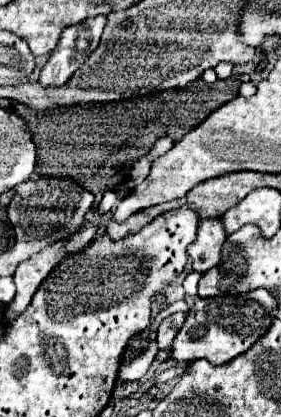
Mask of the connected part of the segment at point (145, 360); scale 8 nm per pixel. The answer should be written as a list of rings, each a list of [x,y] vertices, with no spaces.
[[[154,340],[154,342],[150,342],[148,350],[146,350],[142,356],[135,358],[129,365],[121,366],[118,376],[121,379],[129,382],[139,380],[148,371],[149,366],[155,358],[157,351],[158,346],[156,344],[156,340]]]

